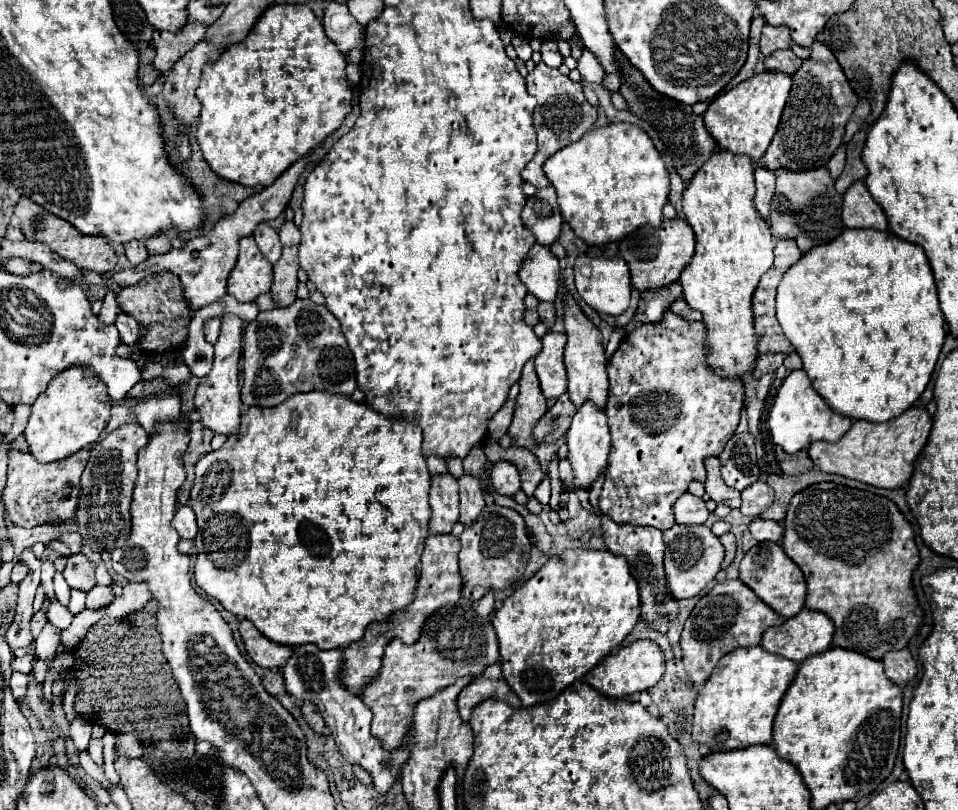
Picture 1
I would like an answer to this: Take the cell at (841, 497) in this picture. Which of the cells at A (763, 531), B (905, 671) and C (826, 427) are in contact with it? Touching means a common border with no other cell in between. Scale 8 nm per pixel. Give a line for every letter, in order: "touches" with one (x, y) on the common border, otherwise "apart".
A: touches (783, 532)
B: touches (892, 651)
C: apart

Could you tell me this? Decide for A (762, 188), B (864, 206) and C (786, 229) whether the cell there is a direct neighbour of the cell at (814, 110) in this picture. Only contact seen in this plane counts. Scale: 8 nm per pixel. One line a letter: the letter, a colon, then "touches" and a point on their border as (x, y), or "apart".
A: touches (766, 168)
B: apart
C: touches (799, 170)

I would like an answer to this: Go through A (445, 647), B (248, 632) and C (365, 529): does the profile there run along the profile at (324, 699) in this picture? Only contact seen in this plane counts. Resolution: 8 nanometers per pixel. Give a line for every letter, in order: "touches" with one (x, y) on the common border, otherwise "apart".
A: touches (372, 733)
B: touches (289, 658)
C: touches (318, 646)

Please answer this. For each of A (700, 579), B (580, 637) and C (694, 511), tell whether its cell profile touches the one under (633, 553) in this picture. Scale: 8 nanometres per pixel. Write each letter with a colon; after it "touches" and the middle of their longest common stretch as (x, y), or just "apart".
A: touches (664, 569)
B: touches (631, 575)
C: apart

